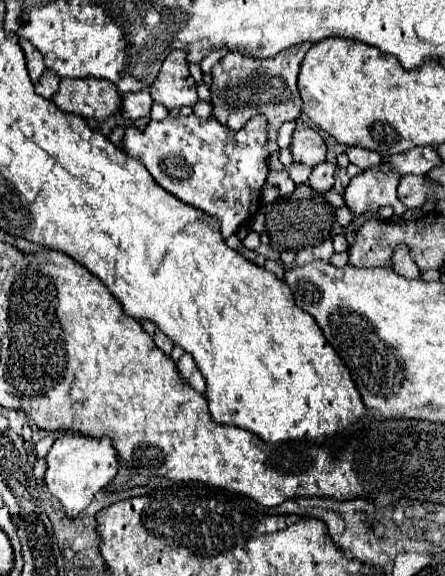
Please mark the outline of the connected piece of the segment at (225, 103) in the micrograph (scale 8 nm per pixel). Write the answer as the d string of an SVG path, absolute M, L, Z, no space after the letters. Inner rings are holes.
M311 42L295 44L289 50L283 50L273 58L253 58L239 50L231 50L211 70L213 116L223 126L229 126L231 130L241 130L253 114L265 114L269 120L269 128L267 128L269 138L277 140L277 132L281 124L287 120L297 120L301 114L297 74L299 74L299 64L309 48L311 48Z

